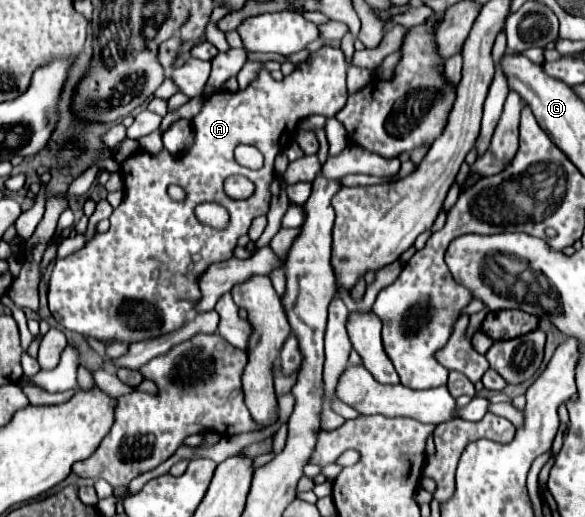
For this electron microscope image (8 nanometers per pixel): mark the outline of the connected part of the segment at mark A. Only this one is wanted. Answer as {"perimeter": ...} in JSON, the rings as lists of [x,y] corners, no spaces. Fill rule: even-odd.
{"perimeter":[[[324,45],[318,51],[310,53],[308,59],[304,63],[298,63],[296,69],[282,81],[274,81],[270,73],[262,69],[258,79],[246,91],[238,91],[238,93],[220,91],[220,93],[210,95],[204,101],[202,111],[192,119],[196,137],[194,137],[194,147],[186,155],[172,157],[164,149],[160,155],[150,155],[142,151],[138,155],[128,157],[120,165],[126,197],[120,203],[120,207],[114,209],[110,217],[110,229],[102,235],[92,237],[82,249],[68,255],[66,259],[54,261],[54,271],[50,277],[50,291],[48,291],[48,305],[50,305],[50,313],[56,319],[56,323],[84,337],[94,337],[100,341],[114,339],[114,341],[128,343],[128,345],[180,329],[190,317],[198,301],[198,295],[200,295],[198,285],[196,285],[198,275],[206,271],[208,265],[230,259],[238,237],[246,235],[250,229],[250,223],[256,217],[266,215],[266,211],[270,209],[270,199],[272,199],[270,183],[276,179],[274,159],[276,159],[276,153],[280,153],[284,145],[288,143],[290,133],[294,135],[298,123],[306,115],[334,117],[346,105],[346,99],[348,99],[346,71],[348,71],[348,61],[342,49],[336,49],[330,45]],[[240,143],[256,145],[262,151],[264,155],[262,169],[250,171],[236,163],[234,149]],[[236,173],[248,177],[256,185],[256,191],[252,197],[238,201],[238,199],[230,199],[224,193],[222,189],[224,179]],[[172,183],[184,187],[184,191],[188,193],[182,203],[176,203],[168,197],[166,189]],[[204,201],[216,201],[228,207],[230,225],[226,229],[212,229],[208,225],[202,225],[196,219],[194,207]]]}

